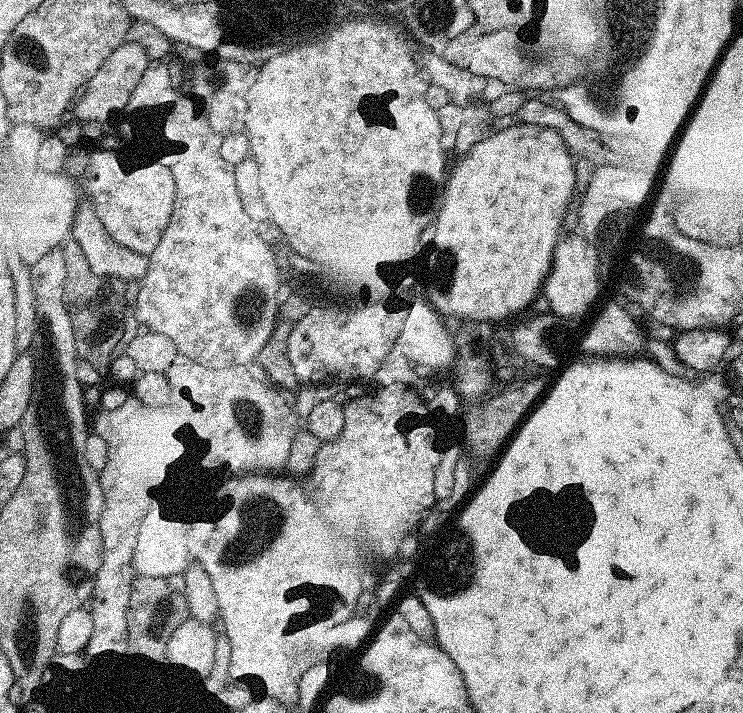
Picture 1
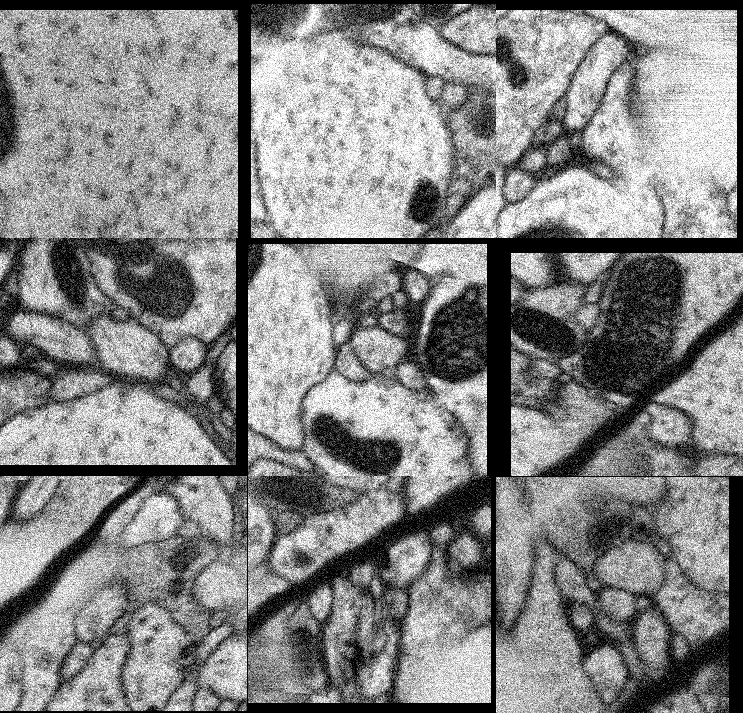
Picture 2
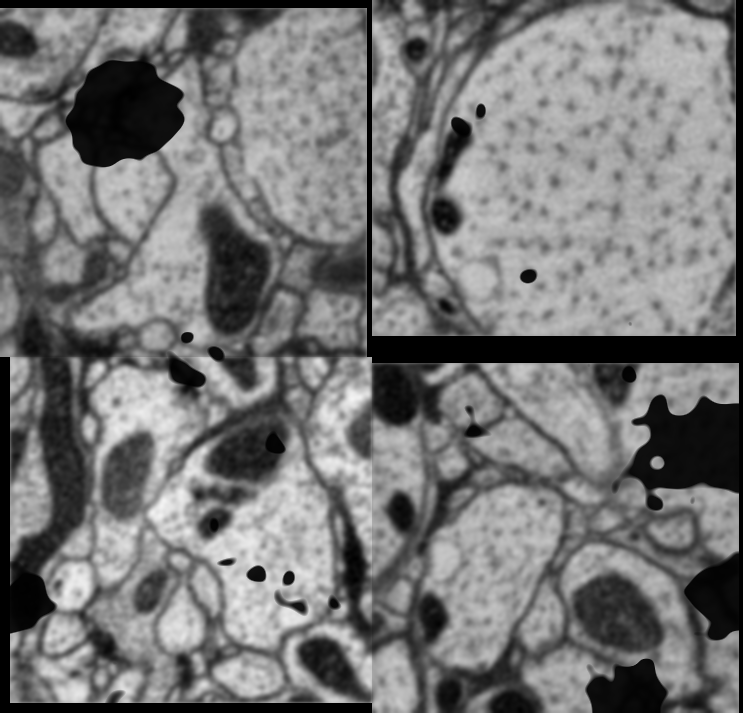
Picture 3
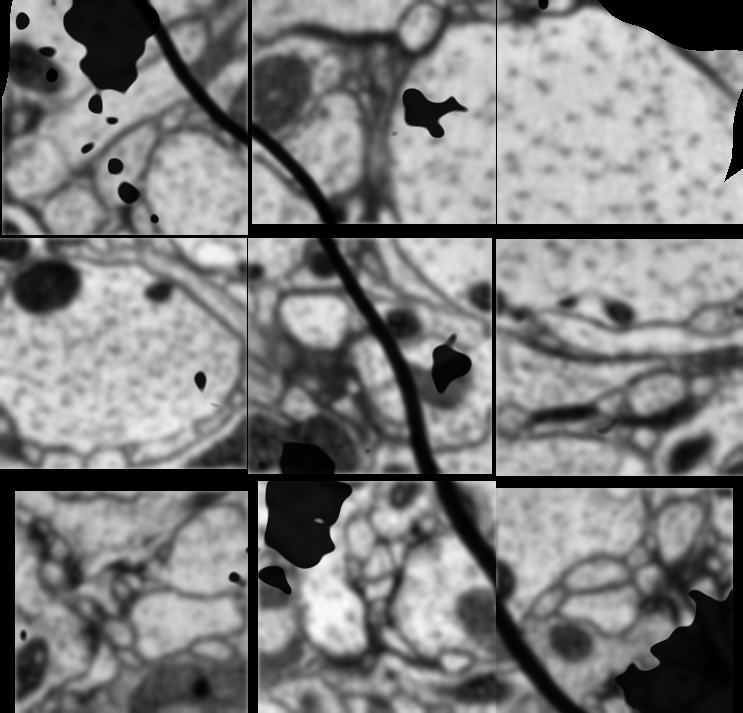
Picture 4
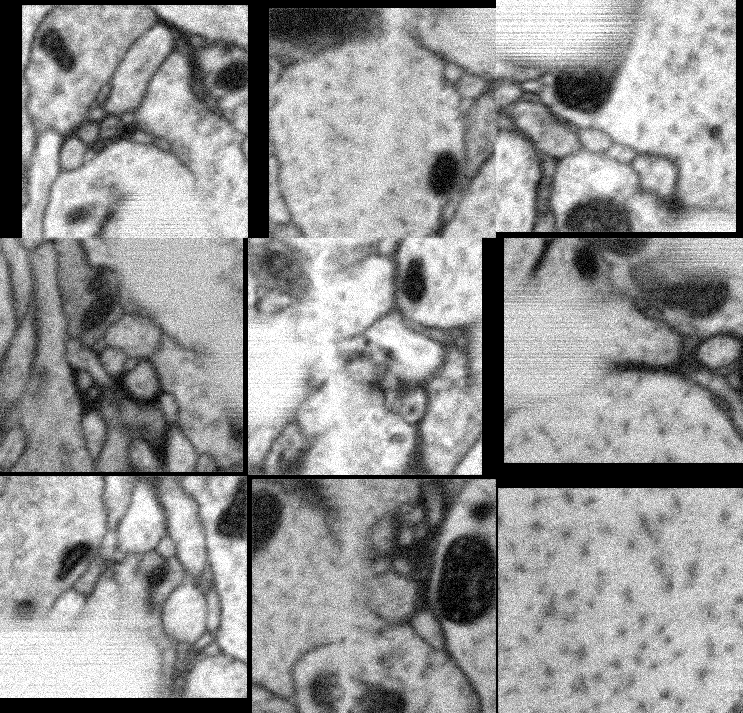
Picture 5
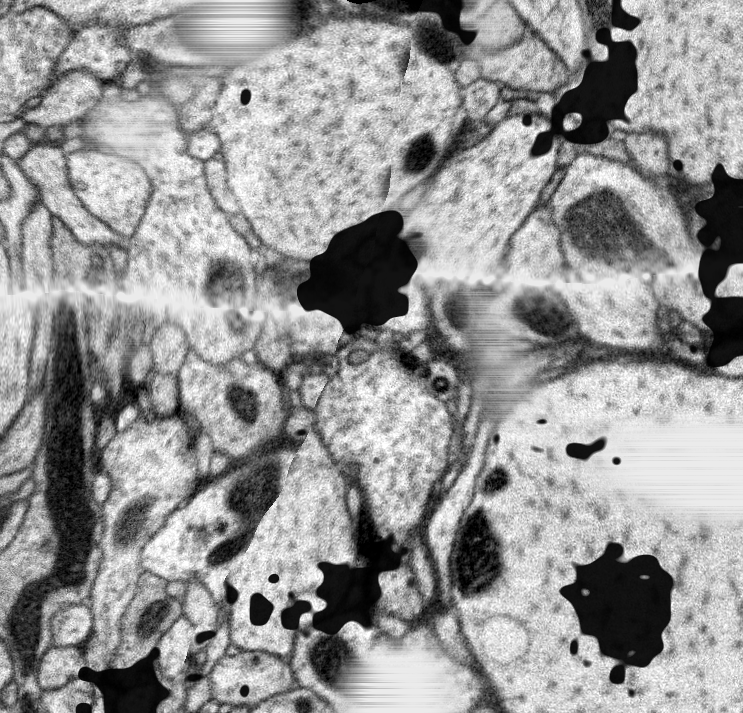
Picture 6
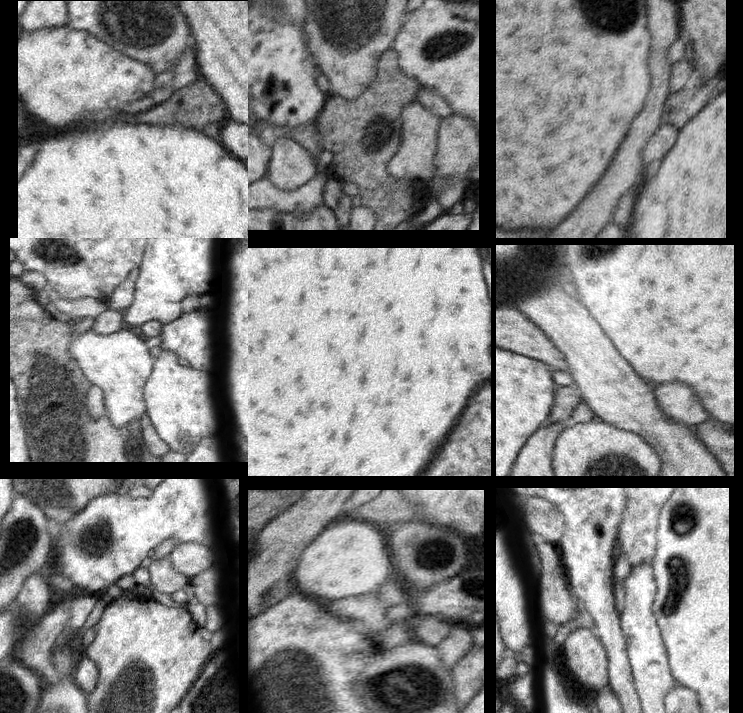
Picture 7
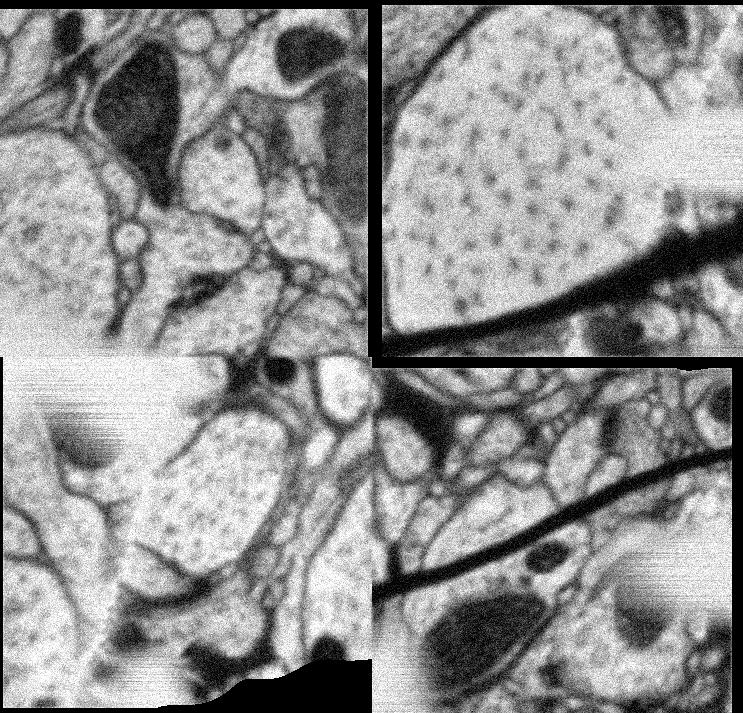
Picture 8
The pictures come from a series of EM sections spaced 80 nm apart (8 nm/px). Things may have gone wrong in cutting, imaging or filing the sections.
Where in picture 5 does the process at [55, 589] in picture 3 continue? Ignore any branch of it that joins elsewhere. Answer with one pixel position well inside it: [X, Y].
[68, 610]

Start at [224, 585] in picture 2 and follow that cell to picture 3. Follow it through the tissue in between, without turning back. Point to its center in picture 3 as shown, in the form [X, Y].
[183, 628]

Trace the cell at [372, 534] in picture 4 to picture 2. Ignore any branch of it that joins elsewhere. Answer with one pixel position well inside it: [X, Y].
[638, 568]

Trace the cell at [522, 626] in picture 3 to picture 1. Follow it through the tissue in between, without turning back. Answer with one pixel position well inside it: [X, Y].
[579, 279]

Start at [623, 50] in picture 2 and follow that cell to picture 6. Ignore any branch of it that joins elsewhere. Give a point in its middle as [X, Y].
[77, 92]

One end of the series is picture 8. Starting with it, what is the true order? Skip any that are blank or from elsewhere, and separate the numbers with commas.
8, 7, 4, 3, 6, 1, 5, 2

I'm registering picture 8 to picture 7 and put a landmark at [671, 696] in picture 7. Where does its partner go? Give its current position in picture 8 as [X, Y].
[670, 77]

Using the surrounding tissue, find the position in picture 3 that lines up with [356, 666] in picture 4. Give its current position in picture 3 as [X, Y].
[46, 356]

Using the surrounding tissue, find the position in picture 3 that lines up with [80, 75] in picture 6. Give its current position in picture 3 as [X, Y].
[125, 46]

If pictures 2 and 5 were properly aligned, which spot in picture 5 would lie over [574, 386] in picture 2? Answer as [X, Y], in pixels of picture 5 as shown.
[542, 109]

